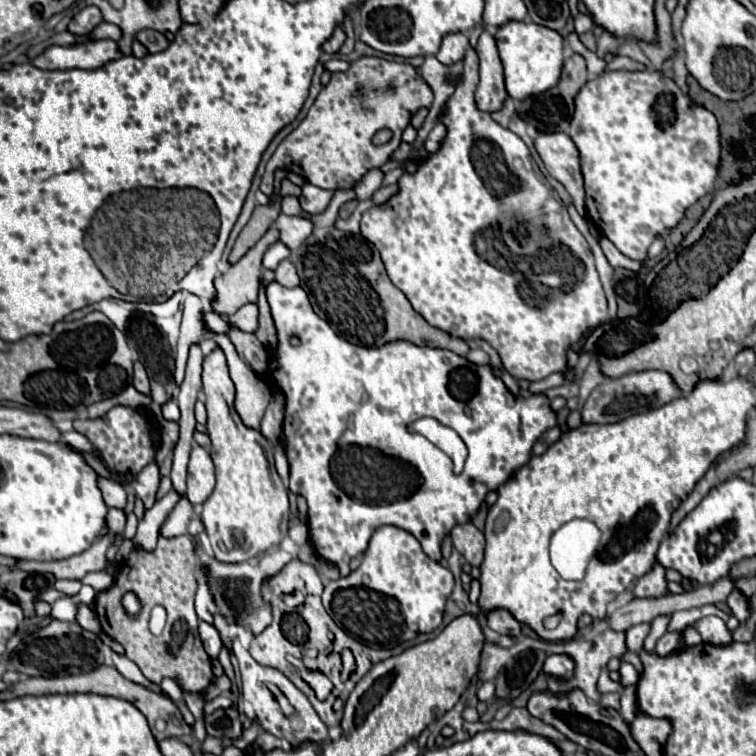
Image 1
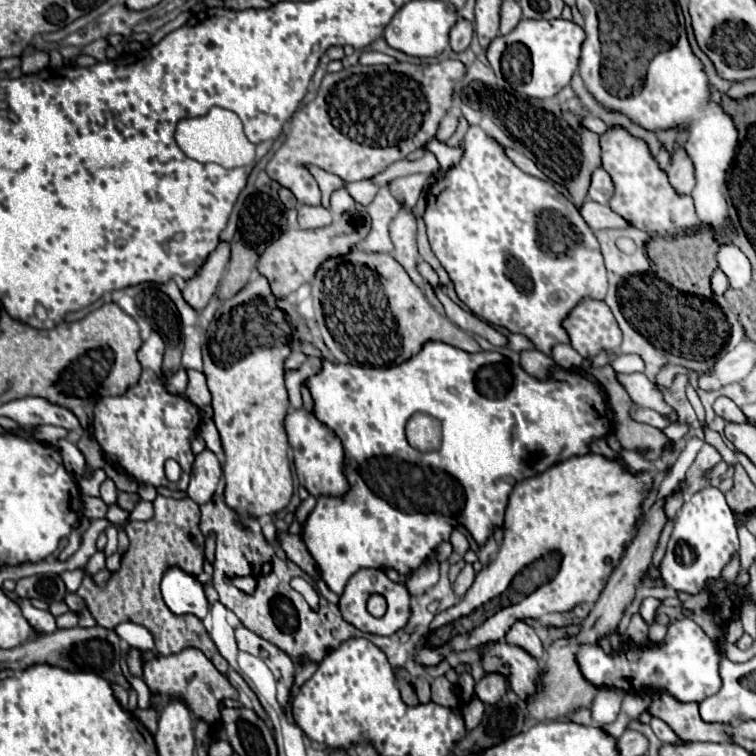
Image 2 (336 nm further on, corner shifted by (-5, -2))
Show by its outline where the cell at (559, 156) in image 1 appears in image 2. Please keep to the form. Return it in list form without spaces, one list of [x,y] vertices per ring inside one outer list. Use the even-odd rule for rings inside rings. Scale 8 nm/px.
[[[598,167],[592,173],[588,197],[592,201],[596,201],[596,203],[602,203],[602,205],[606,205],[610,201],[610,197],[612,197],[612,179],[610,179],[610,175],[602,167]]]

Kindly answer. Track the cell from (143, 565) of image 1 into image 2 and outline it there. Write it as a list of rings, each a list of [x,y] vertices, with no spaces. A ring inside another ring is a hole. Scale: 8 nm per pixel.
[[[158,495],[154,501],[154,517],[150,521],[130,521],[126,525],[130,547],[122,555],[120,571],[112,573],[108,585],[104,589],[96,587],[90,577],[84,577],[78,595],[86,601],[90,613],[98,621],[98,625],[110,629],[110,623],[132,621],[146,627],[154,641],[156,651],[160,655],[180,653],[184,647],[200,649],[214,667],[226,675],[228,663],[218,653],[216,645],[204,631],[202,621],[196,615],[176,615],[172,613],[160,593],[160,581],[168,567],[180,567],[188,575],[198,575],[204,569],[204,535],[200,531],[200,507],[192,499],[168,499]]]

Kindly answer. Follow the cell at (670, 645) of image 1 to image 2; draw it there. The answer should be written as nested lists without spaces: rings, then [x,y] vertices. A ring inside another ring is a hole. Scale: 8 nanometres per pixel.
[[[652,717],[650,727],[652,727],[652,731],[656,733],[656,737],[658,737],[660,741],[666,741],[666,743],[680,743],[680,739],[676,737],[676,733],[674,733],[662,719]]]

